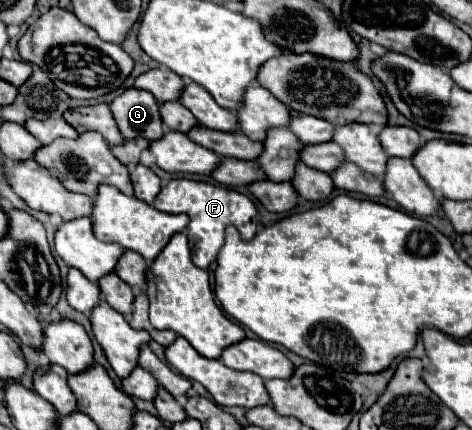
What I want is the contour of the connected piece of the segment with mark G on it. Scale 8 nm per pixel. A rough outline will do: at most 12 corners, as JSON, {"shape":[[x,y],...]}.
{"shape":[[131,88],[109,106],[125,140],[165,134],[159,102]]}

